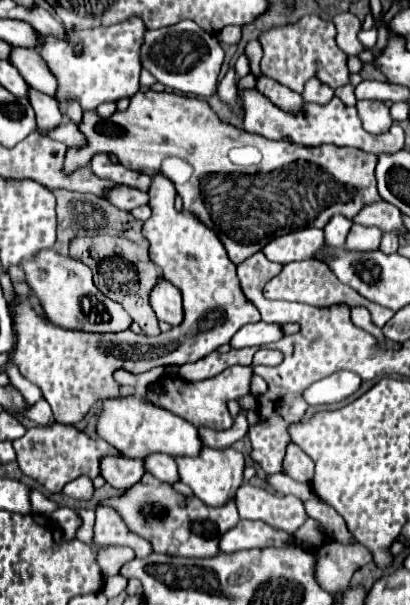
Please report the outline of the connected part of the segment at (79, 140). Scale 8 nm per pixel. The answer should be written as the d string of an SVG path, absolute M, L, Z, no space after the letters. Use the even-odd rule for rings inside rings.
M67 118L63 120L63 124L61 126L57 126L55 130L51 130L51 132L43 132L43 134L47 134L49 138L53 138L53 140L59 140L59 142L63 142L65 146L77 146L77 148L81 148L81 146L85 146L85 136L81 136L81 130L75 126L75 124L71 124Z

